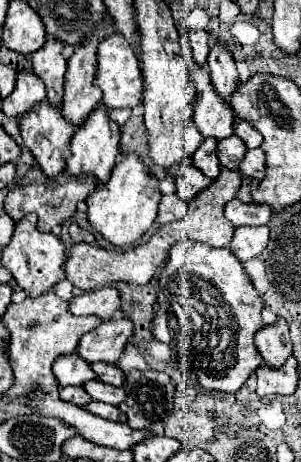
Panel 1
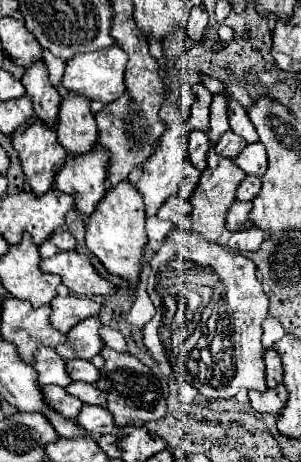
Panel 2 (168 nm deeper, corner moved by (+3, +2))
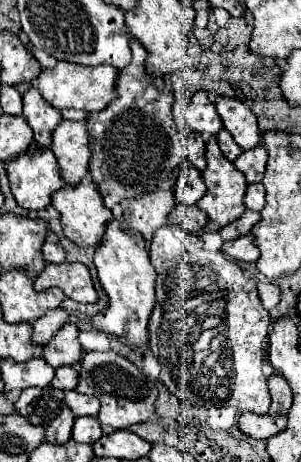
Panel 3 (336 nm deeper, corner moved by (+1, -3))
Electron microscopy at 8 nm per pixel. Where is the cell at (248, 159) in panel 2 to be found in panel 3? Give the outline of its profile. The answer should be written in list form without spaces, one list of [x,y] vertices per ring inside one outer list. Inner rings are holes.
[[[259,145],[251,151],[243,151],[233,165],[245,175],[247,183],[261,183],[265,175],[265,163],[267,163],[267,151],[263,145]]]

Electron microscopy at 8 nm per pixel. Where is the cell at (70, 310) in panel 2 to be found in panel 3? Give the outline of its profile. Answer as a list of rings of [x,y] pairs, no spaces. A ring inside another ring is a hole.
[[[63,307],[47,311],[43,317],[39,317],[39,321],[33,323],[33,341],[35,343],[51,341],[57,335],[57,331],[71,321],[69,317],[71,317],[69,311],[65,311]]]

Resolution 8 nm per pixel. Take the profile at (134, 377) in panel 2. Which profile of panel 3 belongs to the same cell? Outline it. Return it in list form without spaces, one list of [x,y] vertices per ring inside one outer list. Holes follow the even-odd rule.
[[[113,351],[85,353],[83,361],[79,363],[77,391],[93,395],[101,401],[101,411],[97,417],[101,425],[111,425],[113,429],[129,429],[131,425],[151,419],[155,415],[155,403],[159,399],[157,385],[143,371],[139,371],[129,359]]]

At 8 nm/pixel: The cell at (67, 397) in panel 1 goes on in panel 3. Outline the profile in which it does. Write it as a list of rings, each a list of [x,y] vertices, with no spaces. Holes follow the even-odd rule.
[[[55,387],[25,389],[15,401],[15,409],[33,425],[43,425],[49,443],[67,443],[71,439],[75,415],[71,413],[63,391]]]

